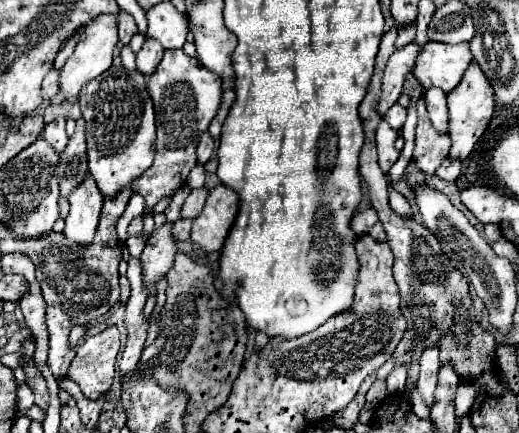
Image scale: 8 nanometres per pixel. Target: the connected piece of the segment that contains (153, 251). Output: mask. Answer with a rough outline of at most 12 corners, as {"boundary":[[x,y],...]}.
{"boundary":[[170,224],[152,232],[140,254],[144,290],[172,268],[176,246]]}

